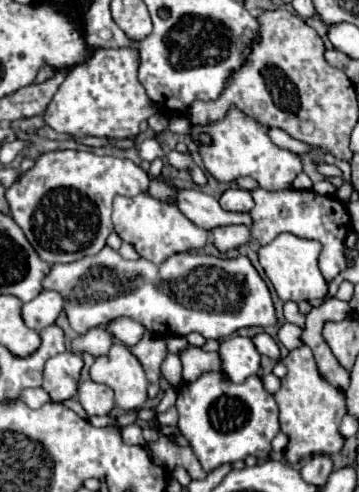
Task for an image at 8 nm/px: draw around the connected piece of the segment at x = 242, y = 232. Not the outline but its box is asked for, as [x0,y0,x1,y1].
[211,226,251,252]

